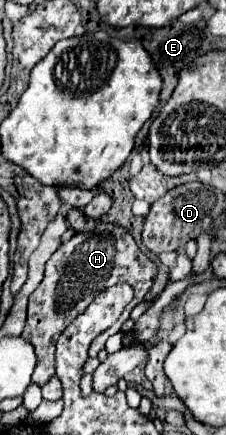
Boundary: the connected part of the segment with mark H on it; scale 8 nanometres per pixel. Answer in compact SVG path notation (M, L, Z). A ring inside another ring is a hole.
M96 221L96 227L90 233L78 233L68 243L60 245L54 257L46 263L46 273L40 287L36 287L28 301L28 319L22 337L28 337L38 357L32 383L42 387L54 377L56 337L92 303L102 289L108 289L120 281L128 281L134 287L134 301L130 305L132 309L150 291L154 279L156 265L138 249L134 237L120 225Z

